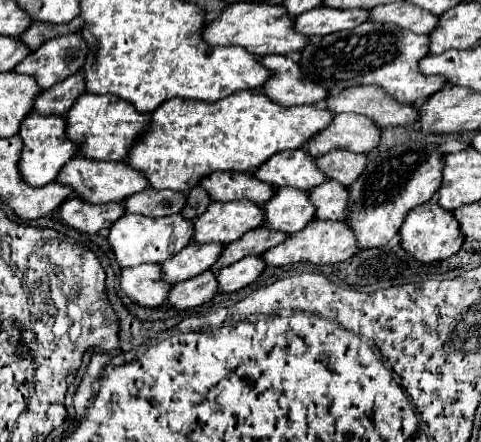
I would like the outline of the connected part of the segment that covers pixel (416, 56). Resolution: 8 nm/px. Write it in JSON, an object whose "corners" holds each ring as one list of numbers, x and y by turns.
{"corners":[[363,22,353,30,333,32,329,36,311,38,309,44,301,50,299,68,301,72,323,86,329,94,337,94,351,86,377,84,385,94,395,98,401,104,423,102,431,94,443,88,445,78,441,76,423,76,417,70,417,62,429,52,429,38,401,30,393,24]]}

